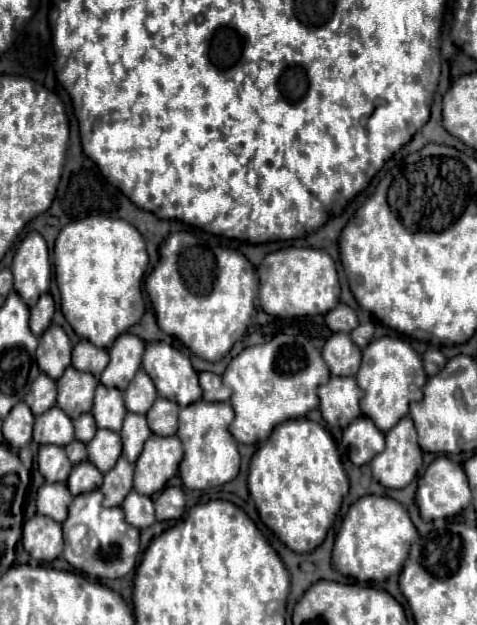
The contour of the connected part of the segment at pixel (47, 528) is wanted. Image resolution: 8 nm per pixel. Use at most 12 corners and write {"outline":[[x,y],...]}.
{"outline":[[36,514],[24,524],[24,550],[44,562],[62,554],[62,526]]}

